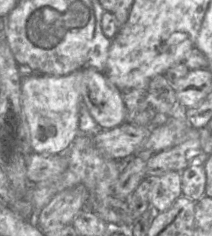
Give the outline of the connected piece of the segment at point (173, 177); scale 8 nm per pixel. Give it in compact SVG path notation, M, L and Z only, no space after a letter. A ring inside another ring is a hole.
M169 171L162 176L146 177L150 179L150 208L157 212L168 210L182 196L181 173Z

